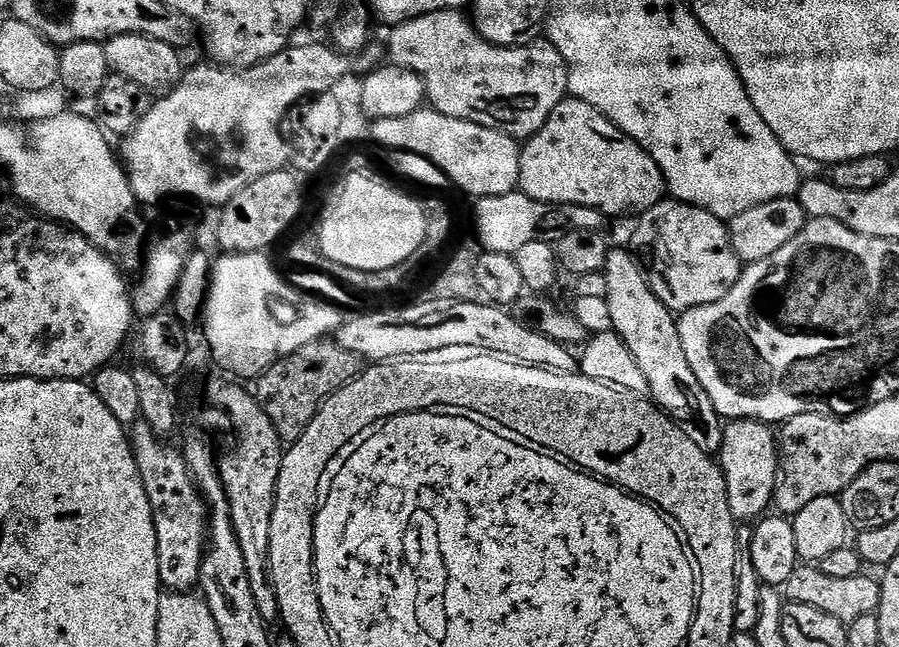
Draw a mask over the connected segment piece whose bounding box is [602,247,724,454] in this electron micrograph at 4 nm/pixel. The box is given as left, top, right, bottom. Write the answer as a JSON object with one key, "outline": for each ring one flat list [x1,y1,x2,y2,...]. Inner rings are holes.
{"outline":[[613,247,604,263,606,294,602,304,608,307,611,331,617,332,630,354,634,354,634,362,638,362,648,383,647,395,656,407,692,436,703,452,719,453,724,424,714,410,714,402,710,402,710,394,702,390,702,382,694,378,694,370,690,370,690,362,686,362,677,317,656,297,654,290,650,290,641,261,624,248]]}

